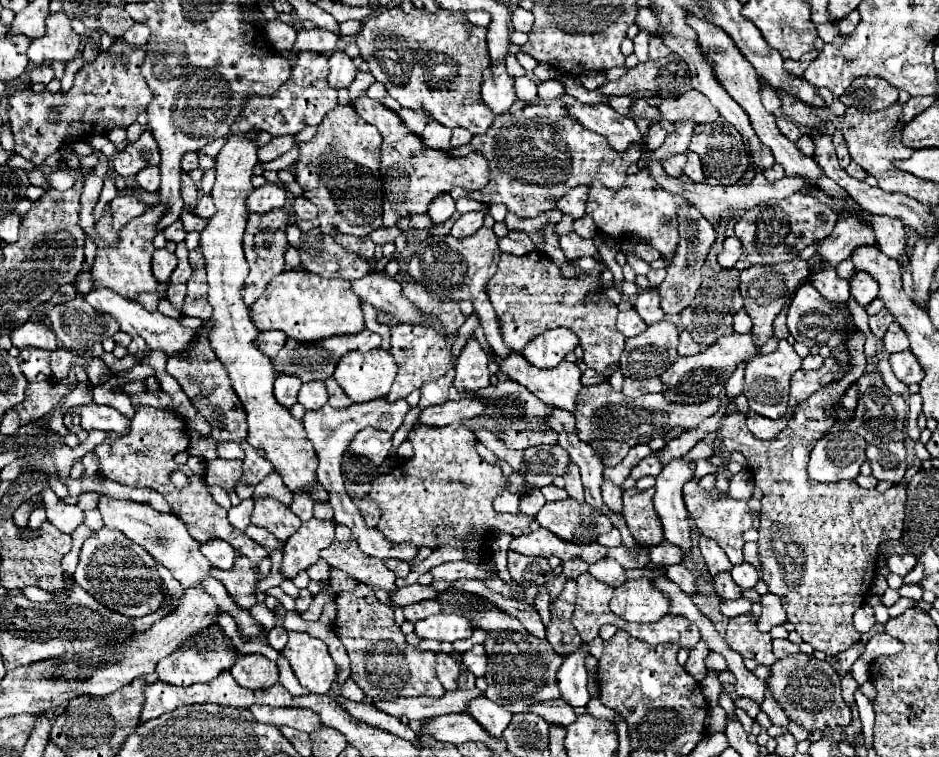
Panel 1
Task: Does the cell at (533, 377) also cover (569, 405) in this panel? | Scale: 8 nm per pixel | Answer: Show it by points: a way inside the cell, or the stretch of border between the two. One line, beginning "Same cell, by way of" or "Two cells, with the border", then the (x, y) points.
Same cell, by way of (552, 392)

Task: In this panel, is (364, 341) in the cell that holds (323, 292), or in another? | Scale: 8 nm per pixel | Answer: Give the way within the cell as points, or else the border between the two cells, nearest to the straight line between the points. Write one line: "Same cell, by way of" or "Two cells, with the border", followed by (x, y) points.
Two cells, with the border (287, 338), (297, 339), (301, 342), (316, 342), (318, 339), (359, 333), (365, 328)

